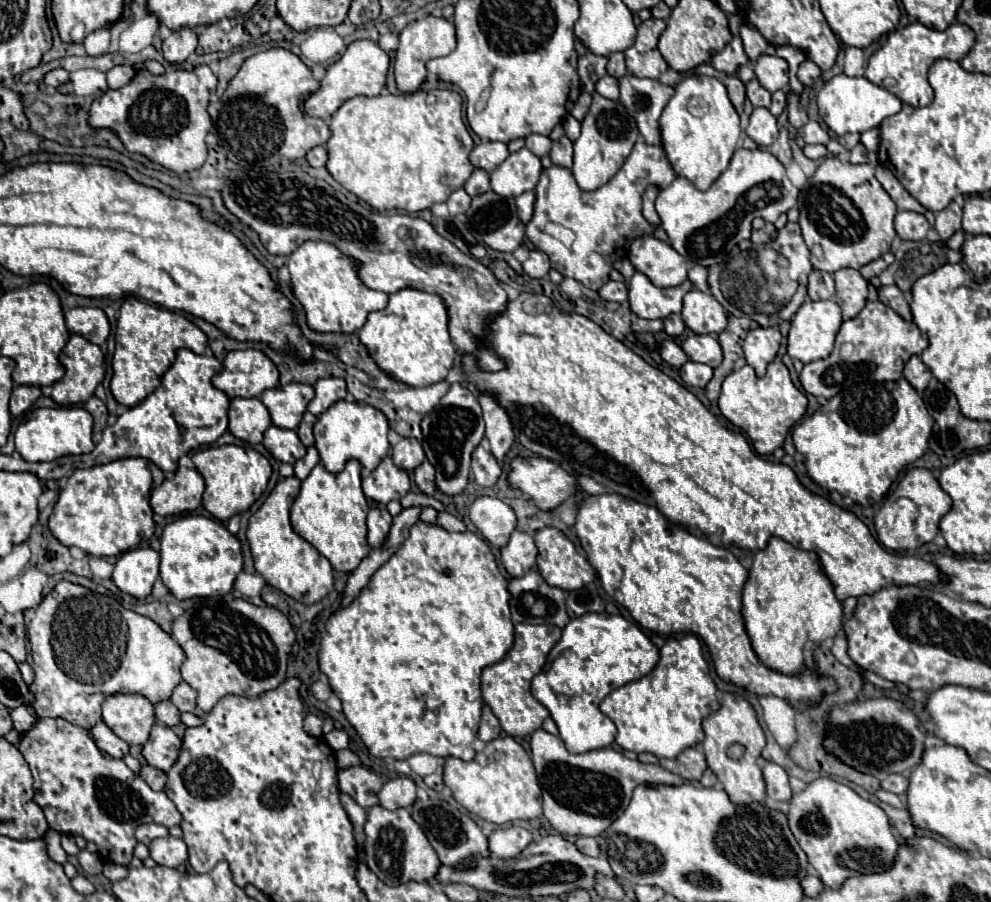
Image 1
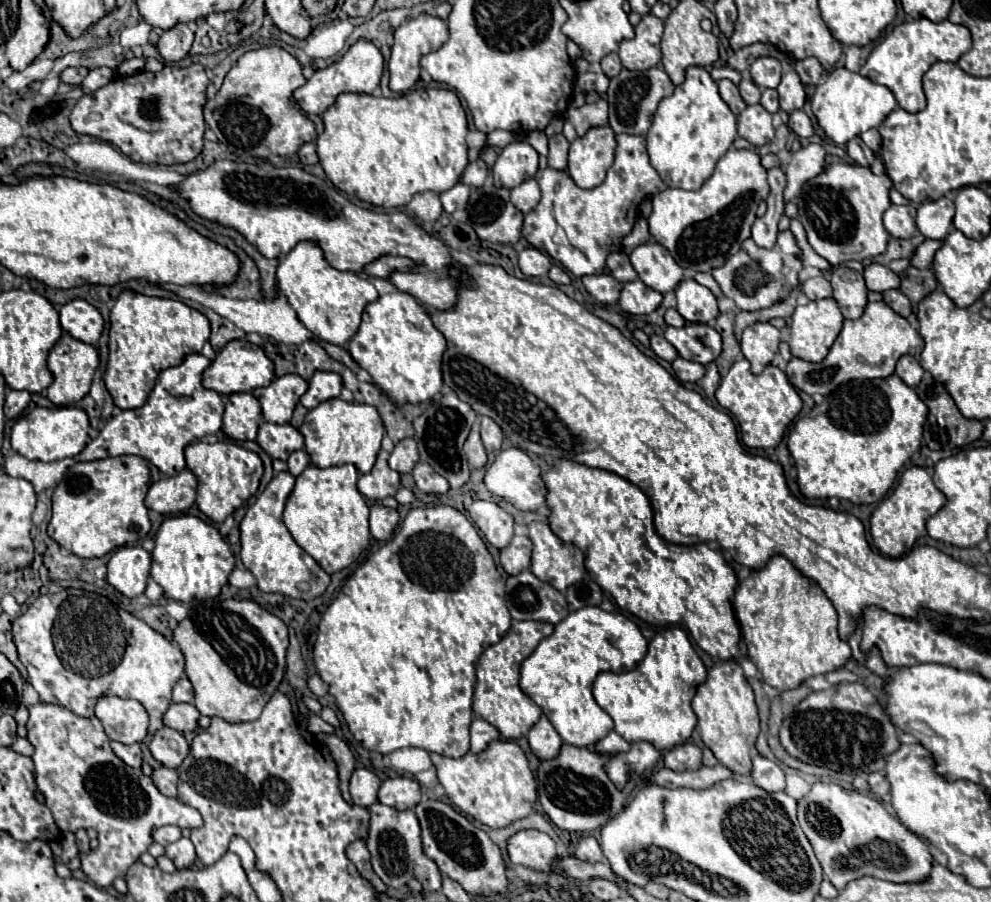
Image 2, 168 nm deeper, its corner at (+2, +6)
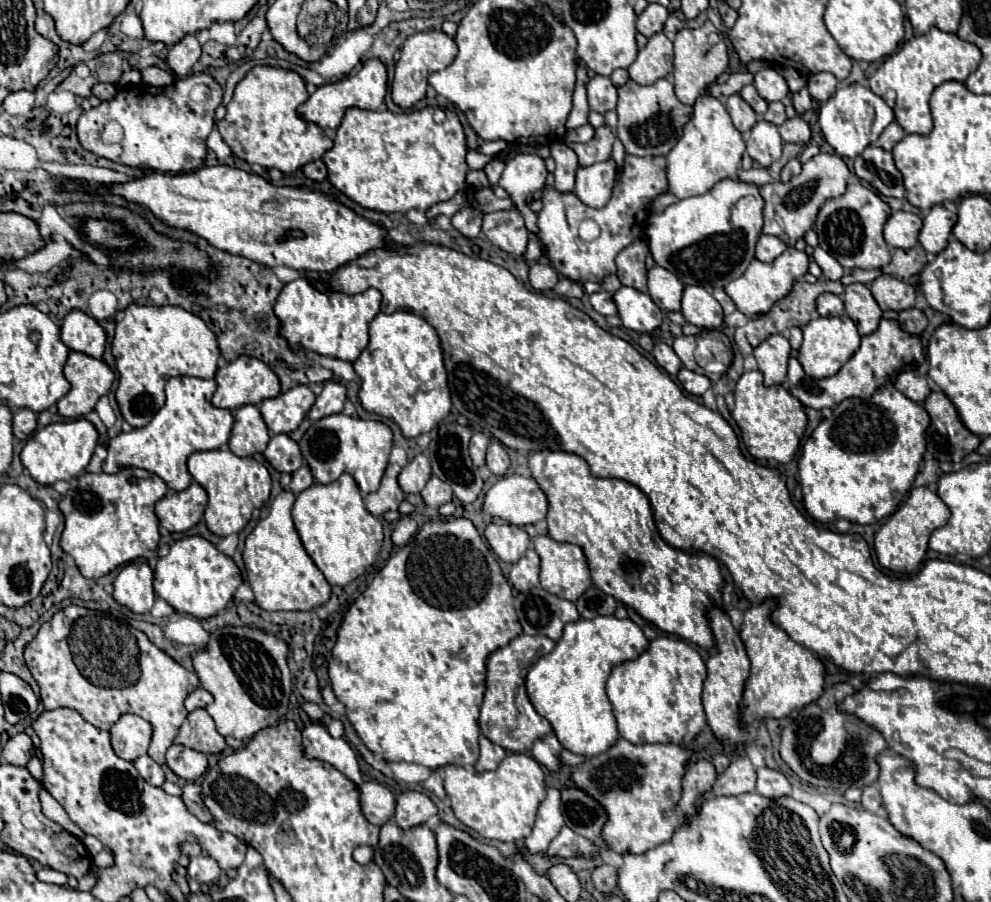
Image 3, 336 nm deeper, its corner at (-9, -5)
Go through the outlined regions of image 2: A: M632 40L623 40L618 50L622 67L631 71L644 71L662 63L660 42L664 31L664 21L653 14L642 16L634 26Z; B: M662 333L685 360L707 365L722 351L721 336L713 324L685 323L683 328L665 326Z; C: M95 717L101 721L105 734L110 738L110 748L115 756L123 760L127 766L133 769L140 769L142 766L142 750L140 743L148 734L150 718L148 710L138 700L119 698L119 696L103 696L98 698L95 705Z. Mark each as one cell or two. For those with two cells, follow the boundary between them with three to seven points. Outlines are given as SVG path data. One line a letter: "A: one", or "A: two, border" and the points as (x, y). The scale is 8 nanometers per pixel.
A: one
B: one
C: two, border (110, 741), (116, 740), (127, 744), (139, 743)

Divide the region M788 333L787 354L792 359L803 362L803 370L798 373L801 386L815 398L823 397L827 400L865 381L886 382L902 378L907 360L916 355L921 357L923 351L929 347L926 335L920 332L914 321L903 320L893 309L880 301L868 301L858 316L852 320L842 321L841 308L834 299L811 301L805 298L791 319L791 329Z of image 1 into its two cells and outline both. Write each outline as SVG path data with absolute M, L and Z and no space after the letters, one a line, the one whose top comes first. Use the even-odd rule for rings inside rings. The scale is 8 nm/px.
M834 299L823 301L805 301L798 307L796 315L791 319L791 329L788 334L787 354L792 359L804 364L823 360L831 355L834 342L842 324L841 308Z
M880 301L867 302L852 320L842 321L831 355L823 360L804 364L798 374L805 392L827 400L865 381L886 382L902 378L905 363L929 347L928 339L914 321L905 321Z

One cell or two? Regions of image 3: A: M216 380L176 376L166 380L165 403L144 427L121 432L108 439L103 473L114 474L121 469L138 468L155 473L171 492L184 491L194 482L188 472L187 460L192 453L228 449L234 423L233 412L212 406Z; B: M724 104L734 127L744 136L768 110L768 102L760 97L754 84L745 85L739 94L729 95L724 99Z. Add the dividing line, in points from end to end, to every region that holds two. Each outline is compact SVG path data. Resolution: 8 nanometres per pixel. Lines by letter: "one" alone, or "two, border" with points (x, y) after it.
A: one
B: two, border (739, 93), (739, 96), (759, 117)

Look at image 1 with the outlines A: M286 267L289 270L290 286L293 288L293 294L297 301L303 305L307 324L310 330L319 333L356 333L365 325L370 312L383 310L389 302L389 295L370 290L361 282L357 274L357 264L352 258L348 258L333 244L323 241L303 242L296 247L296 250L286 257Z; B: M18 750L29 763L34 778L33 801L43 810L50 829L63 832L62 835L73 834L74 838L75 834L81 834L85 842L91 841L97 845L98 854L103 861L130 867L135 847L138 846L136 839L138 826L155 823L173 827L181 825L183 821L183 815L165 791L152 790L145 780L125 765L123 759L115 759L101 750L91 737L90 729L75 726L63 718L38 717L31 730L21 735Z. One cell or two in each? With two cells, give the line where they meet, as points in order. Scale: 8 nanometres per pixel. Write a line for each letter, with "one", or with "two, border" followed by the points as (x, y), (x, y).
A: one
B: one

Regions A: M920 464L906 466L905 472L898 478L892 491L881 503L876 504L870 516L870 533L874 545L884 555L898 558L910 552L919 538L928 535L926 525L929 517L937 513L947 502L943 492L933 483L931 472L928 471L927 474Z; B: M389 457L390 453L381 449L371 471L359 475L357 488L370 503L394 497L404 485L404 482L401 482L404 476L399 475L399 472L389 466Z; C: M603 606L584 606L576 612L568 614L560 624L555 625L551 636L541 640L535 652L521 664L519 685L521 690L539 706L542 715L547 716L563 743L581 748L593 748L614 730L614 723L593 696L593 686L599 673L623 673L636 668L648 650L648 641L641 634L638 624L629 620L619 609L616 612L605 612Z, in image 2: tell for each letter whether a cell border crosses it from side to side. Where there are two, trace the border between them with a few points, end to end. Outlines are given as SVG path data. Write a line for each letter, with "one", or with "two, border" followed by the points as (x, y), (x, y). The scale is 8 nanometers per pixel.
A: one
B: one
C: one

